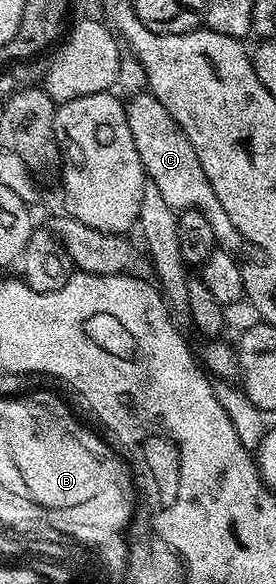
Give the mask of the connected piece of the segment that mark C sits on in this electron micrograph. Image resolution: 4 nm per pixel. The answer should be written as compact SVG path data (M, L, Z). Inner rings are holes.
M138 92L133 95L131 102L125 103L128 116L128 128L132 128L132 140L136 140L136 148L140 152L142 167L146 169L146 177L160 188L160 196L168 200L168 204L175 211L199 210L208 216L212 223L212 232L216 232L219 247L231 252L238 252L244 246L244 239L240 228L232 224L228 212L224 212L224 204L220 204L219 197L204 176L204 168L200 168L200 156L196 156L196 148L188 140L188 136L172 120L168 108L156 100L156 96L149 92Z

